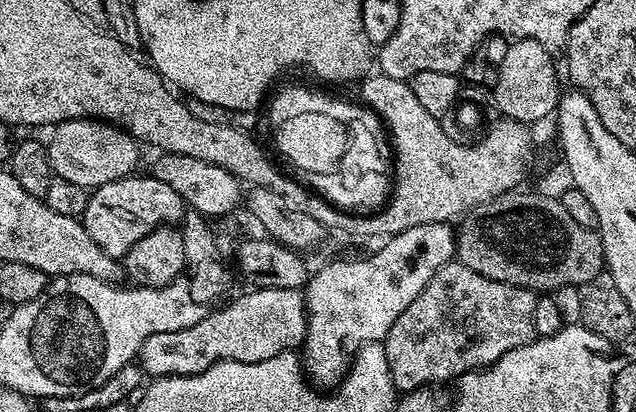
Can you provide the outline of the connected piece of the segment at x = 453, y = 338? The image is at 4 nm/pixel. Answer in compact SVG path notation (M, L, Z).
M458 262L441 266L441 270L429 278L425 290L405 306L401 318L393 322L389 334L381 342L385 358L389 358L389 374L396 389L406 394L418 388L446 385L461 374L488 368L497 362L497 358L509 354L509 350L517 350L517 346L525 346L536 339L533 326L535 297L536 293L529 288L485 278L485 274L477 274L477 270L469 270L469 266Z

